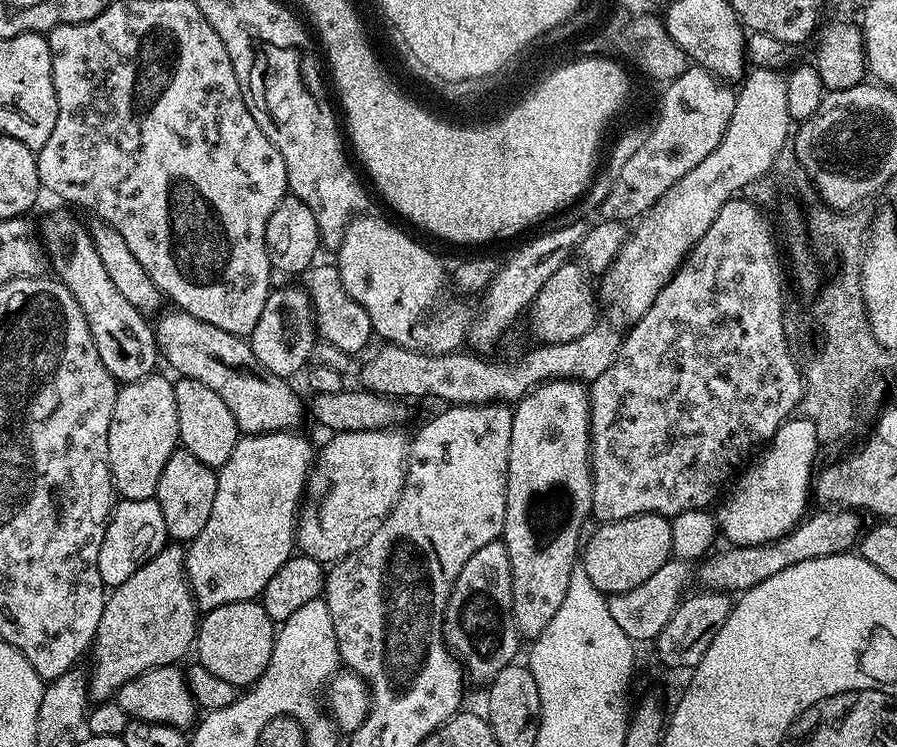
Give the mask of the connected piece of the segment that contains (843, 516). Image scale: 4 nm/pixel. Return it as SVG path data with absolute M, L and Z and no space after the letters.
M836 510L832 513L833 516L809 515L781 540L746 548L728 546L725 547L725 552L717 551L709 555L698 568L698 584L699 580L701 584L699 587L709 592L743 594L766 582L766 578L778 574L778 570L798 566L798 562L851 553L862 536L859 520L861 517L851 510Z

